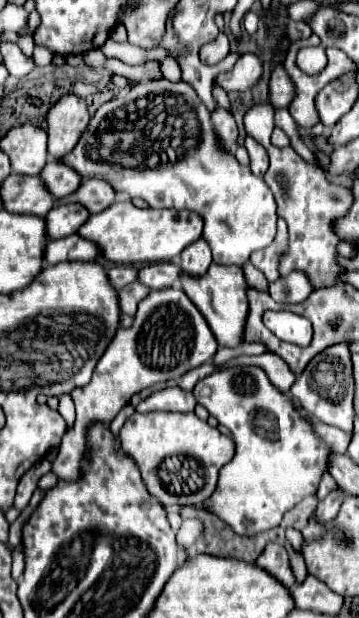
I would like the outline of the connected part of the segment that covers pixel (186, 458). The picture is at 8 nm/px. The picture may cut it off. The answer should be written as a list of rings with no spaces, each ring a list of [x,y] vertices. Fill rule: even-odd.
[[[133,413],[119,439],[123,451],[137,463],[147,491],[163,505],[197,505],[209,499],[217,487],[221,467],[235,455],[233,439],[209,427],[195,413]]]

